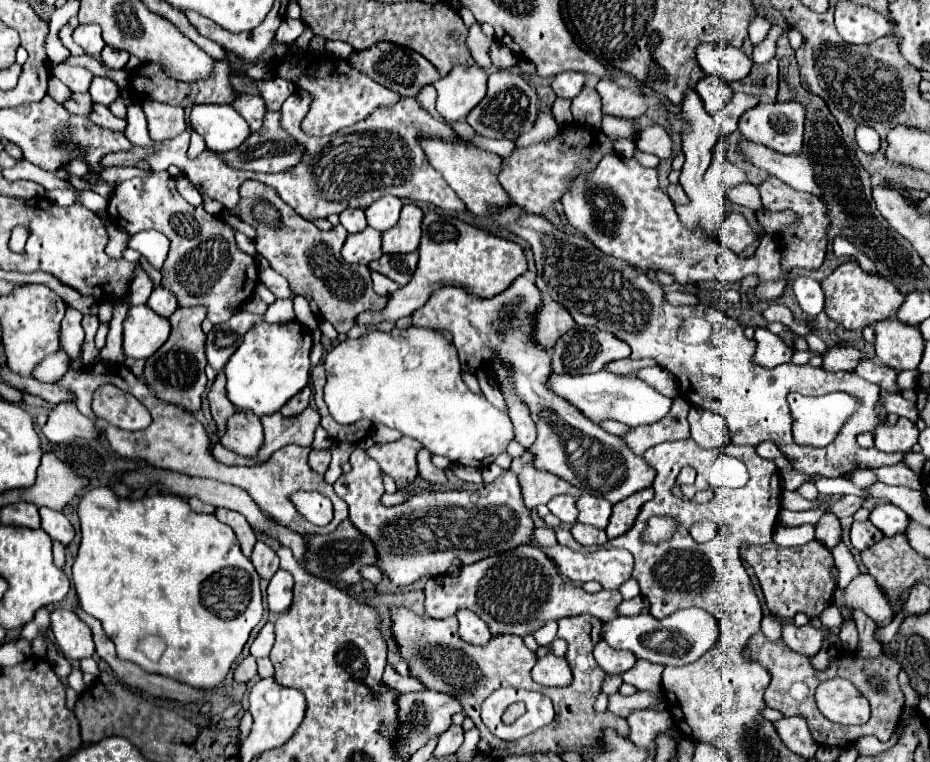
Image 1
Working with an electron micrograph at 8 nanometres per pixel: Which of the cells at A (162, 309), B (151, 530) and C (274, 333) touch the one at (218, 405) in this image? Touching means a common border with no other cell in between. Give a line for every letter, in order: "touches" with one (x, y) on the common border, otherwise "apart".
A: apart
B: apart
C: touches (226, 391)

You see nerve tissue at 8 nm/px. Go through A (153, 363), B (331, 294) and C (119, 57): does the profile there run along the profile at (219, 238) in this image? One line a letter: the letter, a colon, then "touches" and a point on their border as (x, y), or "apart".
A: touches (197, 305)
B: touches (225, 223)
C: apart

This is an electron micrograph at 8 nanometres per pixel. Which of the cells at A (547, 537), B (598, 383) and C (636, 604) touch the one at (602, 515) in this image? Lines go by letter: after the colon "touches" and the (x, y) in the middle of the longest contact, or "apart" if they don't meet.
A: apart
B: apart
C: apart

